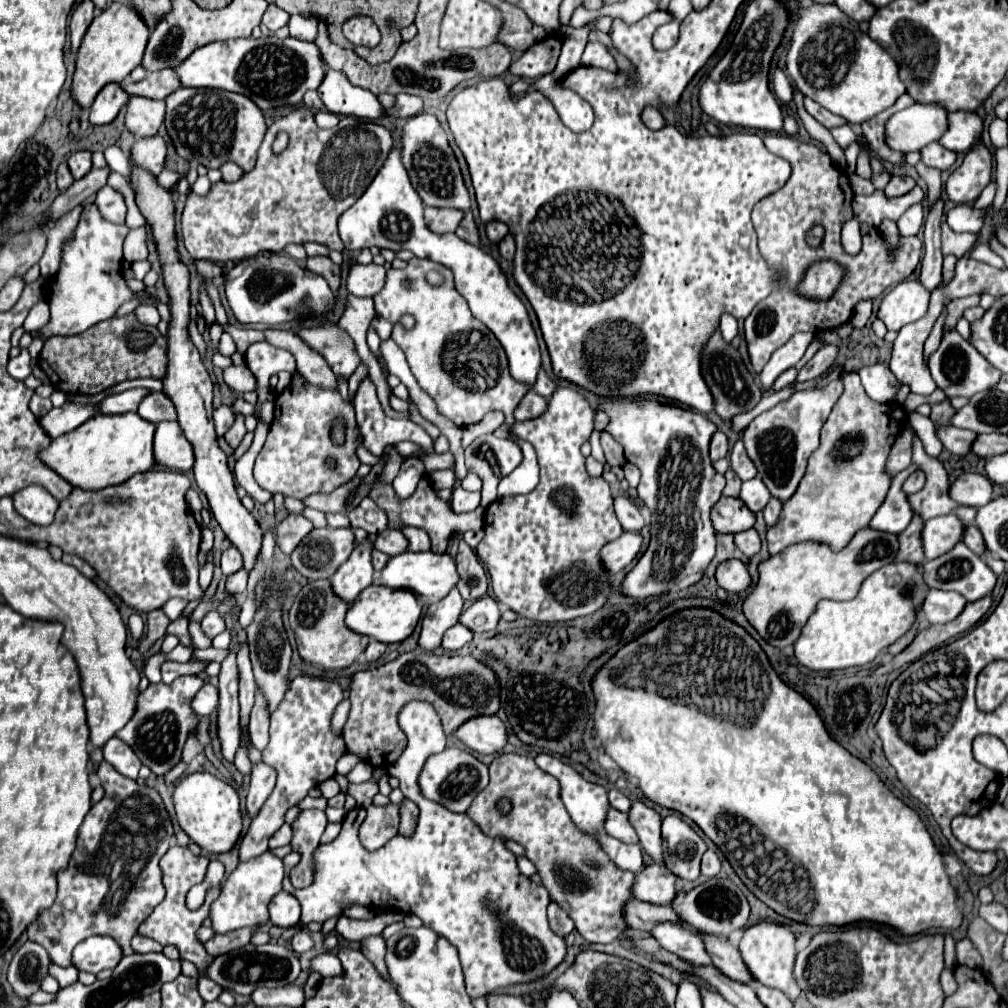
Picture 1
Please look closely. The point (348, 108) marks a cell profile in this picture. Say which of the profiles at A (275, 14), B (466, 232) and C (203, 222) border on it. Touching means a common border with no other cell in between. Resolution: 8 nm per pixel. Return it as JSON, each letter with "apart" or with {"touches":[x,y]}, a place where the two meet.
{"A":"apart","B":"apart","C":{"touches":[358,118]}}

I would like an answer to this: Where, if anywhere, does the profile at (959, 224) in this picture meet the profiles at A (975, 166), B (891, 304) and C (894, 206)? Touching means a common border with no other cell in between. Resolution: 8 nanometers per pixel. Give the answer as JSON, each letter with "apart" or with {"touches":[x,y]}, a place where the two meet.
{"A":{"touches":[964,203]},"B":"apart","C":"apart"}

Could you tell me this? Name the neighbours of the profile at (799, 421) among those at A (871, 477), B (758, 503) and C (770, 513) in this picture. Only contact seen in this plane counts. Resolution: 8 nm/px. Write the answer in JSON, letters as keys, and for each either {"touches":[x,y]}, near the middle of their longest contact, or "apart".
{"A":{"touches":[818,444]},"B":{"touches":[765,485]},"C":{"touches":[778,499]}}

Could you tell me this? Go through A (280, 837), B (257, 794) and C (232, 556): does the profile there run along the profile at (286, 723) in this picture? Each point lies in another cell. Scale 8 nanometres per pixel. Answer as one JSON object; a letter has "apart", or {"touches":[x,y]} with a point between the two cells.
{"A":{"touches":[273,834]},"B":{"touches":[272,788]},"C":"apart"}

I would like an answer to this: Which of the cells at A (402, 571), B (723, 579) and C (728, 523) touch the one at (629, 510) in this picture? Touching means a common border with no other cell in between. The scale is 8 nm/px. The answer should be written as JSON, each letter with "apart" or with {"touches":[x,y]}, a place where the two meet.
{"A":"apart","B":"apart","C":"apart"}

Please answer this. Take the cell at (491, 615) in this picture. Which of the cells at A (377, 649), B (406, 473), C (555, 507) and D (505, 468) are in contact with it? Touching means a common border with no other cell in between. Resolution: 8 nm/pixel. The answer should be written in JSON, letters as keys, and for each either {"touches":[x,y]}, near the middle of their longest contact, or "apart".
{"A":"apart","B":"apart","C":{"touches":[497,601]},"D":"apart"}

